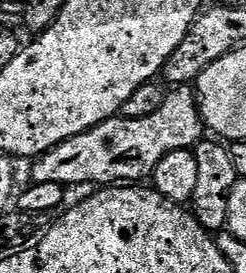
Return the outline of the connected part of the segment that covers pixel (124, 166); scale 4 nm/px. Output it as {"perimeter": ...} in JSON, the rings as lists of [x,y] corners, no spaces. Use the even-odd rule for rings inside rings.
{"perimeter":[[[175,87],[170,90],[165,103],[153,115],[133,119],[132,117],[110,117],[97,127],[77,135],[73,139],[61,142],[34,162],[30,180],[34,183],[57,183],[64,187],[70,185],[87,185],[92,181],[95,187],[111,187],[116,183],[139,183],[142,177],[150,178],[155,172],[157,163],[173,151],[191,149],[205,137],[205,120],[199,108],[197,93],[191,87]]]}

